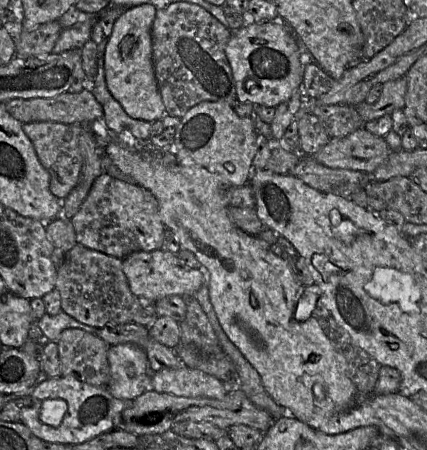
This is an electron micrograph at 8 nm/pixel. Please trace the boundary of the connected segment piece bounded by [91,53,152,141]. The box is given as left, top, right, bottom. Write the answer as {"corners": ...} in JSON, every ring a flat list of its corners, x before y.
{"corners":[[97,53,97,70,94,76,92,93,96,100,101,104,103,108,103,119,102,124,105,129,110,131,114,135,129,135,138,139,139,141,147,141,151,136,151,124,152,122,134,119,130,117,122,105,112,96,107,88,105,80,105,69,104,69,104,57,98,58]]}

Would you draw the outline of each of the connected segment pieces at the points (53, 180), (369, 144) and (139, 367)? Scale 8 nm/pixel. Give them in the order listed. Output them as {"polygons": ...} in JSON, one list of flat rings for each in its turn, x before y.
{"polygons":[[[21,122,21,124,34,146,40,163,50,174,50,191,59,200,66,199,80,181,83,157,79,148,79,137,87,125,58,122]],[[362,127,345,137,331,138,312,157,329,168,372,173,391,153,392,150,383,137]],[[117,344,108,351,110,381,107,385,111,394,124,401,132,401,152,389,150,362,144,349,133,344]]]}

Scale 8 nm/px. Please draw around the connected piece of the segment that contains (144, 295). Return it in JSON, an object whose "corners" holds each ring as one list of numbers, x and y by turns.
{"corners":[[164,250,133,252,122,260,122,269,132,293,149,305,166,296,194,297,205,284,205,275,199,268,185,266,177,254]]}

